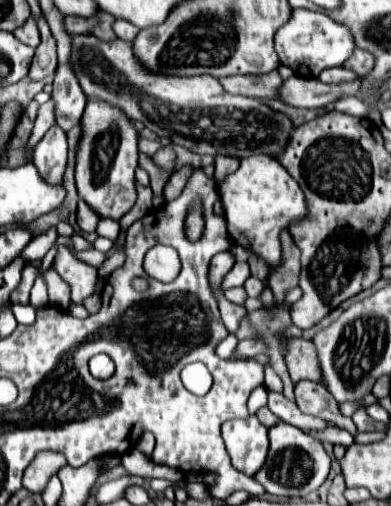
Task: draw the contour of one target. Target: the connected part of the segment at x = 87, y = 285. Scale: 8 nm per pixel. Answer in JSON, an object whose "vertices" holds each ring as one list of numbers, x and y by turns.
{"vertices":[[59,249,53,267,57,273,71,285,73,303,83,305,83,301,95,293,97,285,97,269,75,259,69,249]]}

